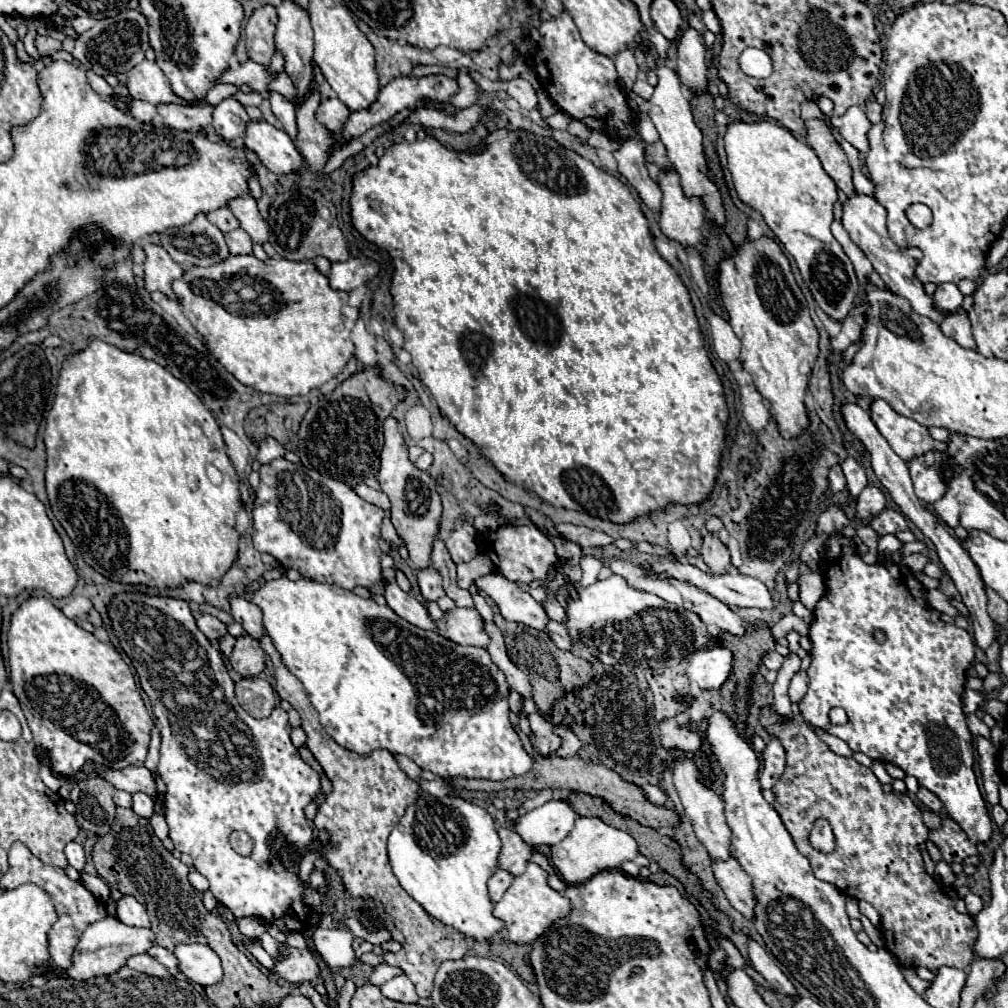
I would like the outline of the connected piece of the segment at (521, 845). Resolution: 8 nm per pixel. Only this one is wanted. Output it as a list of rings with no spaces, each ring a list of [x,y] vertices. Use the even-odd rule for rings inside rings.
[[[507,827],[499,829],[499,837],[501,837],[499,869],[507,869],[507,873],[511,875],[521,875],[529,863],[533,849],[525,841],[521,841],[521,837],[515,831]]]

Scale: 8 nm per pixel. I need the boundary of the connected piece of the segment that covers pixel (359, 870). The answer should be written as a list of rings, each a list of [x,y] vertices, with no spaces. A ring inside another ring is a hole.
[[[269,635],[259,639],[261,649],[271,655],[275,667],[277,693],[281,699],[289,701],[291,707],[301,715],[301,727],[307,733],[307,749],[313,753],[317,763],[323,767],[329,777],[333,791],[319,805],[317,815],[313,819],[315,827],[323,827],[329,833],[329,847],[321,851],[327,859],[329,867],[341,875],[347,897],[351,899],[373,899],[379,901],[385,913],[391,917],[395,927],[405,935],[405,943],[397,953],[385,951],[383,955],[365,953],[361,955],[361,963],[369,967],[377,967],[379,963],[387,963],[399,967],[415,985],[419,997],[429,997],[433,989],[433,977],[439,965],[447,959],[461,959],[469,951],[465,935],[441,921],[435,921],[409,893],[399,885],[397,877],[391,871],[387,859],[387,837],[397,821],[403,817],[405,809],[417,799],[417,783],[409,779],[393,759],[387,749],[371,751],[369,755],[353,753],[341,745],[337,745],[327,731],[319,723],[319,715],[311,705],[309,697],[303,691],[303,685],[297,677],[293,677],[281,663],[281,655],[271,643]]]

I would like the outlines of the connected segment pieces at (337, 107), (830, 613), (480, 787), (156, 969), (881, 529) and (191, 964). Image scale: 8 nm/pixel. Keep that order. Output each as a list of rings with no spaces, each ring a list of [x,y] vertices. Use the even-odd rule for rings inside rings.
[[[325,99],[319,103],[319,109],[315,113],[317,121],[329,129],[329,131],[339,131],[343,121],[347,119],[349,109],[339,101],[339,99]]]
[[[829,537],[823,549],[827,591],[815,607],[815,621],[809,627],[813,649],[807,675],[811,683],[805,697],[799,701],[803,719],[813,727],[823,727],[831,735],[843,739],[853,751],[861,751],[875,761],[893,763],[907,775],[917,777],[919,785],[927,787],[941,799],[947,815],[959,823],[971,843],[987,843],[993,825],[973,773],[973,735],[967,729],[961,703],[965,671],[975,655],[973,637],[953,623],[929,621],[931,609],[923,597],[925,589],[907,567],[897,563],[865,565],[861,555],[845,537]],[[875,629],[885,631],[885,643],[877,645],[873,641],[871,631]],[[833,707],[843,707],[847,711],[847,725],[839,727],[829,723],[829,711]]]
[[[517,727],[517,733],[523,741],[523,747],[525,751],[533,757],[533,769],[527,773],[527,775],[521,775],[521,777],[513,777],[513,779],[507,779],[507,781],[485,781],[485,779],[461,779],[461,777],[455,777],[455,779],[445,779],[449,785],[457,787],[457,789],[467,789],[467,791],[501,791],[501,789],[545,789],[545,787],[551,787],[551,789],[571,789],[571,791],[577,791],[577,793],[587,793],[591,797],[599,797],[603,799],[609,807],[613,807],[617,813],[623,813],[623,815],[629,815],[633,817],[635,821],[639,821],[641,825],[647,825],[647,827],[669,827],[669,825],[679,825],[679,817],[675,815],[673,809],[665,809],[665,807],[657,807],[657,805],[651,805],[641,789],[637,785],[631,785],[627,781],[623,781],[615,771],[603,767],[603,765],[595,765],[595,763],[589,763],[589,761],[583,761],[581,757],[541,757],[529,737],[519,731]]]
[[[147,953],[143,955],[135,955],[127,961],[127,965],[139,973],[145,973],[145,975],[153,975],[153,977],[167,977],[167,969],[163,965],[159,965],[153,957],[149,957]]]
[[[883,509],[877,517],[873,517],[869,521],[869,525],[877,531],[877,535],[887,535],[887,533],[907,529],[905,517],[899,511],[893,511],[893,509]]]
[[[177,945],[175,957],[179,961],[179,971],[197,985],[215,985],[223,977],[221,961],[207,945]]]

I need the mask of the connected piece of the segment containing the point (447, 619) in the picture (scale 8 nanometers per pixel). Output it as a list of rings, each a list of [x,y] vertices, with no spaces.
[[[455,607],[443,615],[443,619],[435,621],[439,635],[455,641],[459,645],[475,645],[487,647],[489,637],[483,631],[483,619],[475,609]]]

